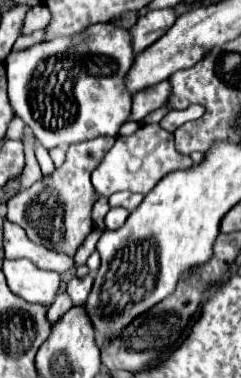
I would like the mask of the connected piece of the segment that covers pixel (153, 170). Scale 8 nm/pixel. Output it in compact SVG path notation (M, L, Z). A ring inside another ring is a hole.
M149 123L149 125L141 125L129 137L119 135L115 145L107 151L107 155L99 163L99 167L91 173L91 181L99 197L111 197L117 191L147 195L165 175L191 167L193 167L191 157L179 155L175 151L173 135L169 131L163 131L163 127L159 127L157 123Z

